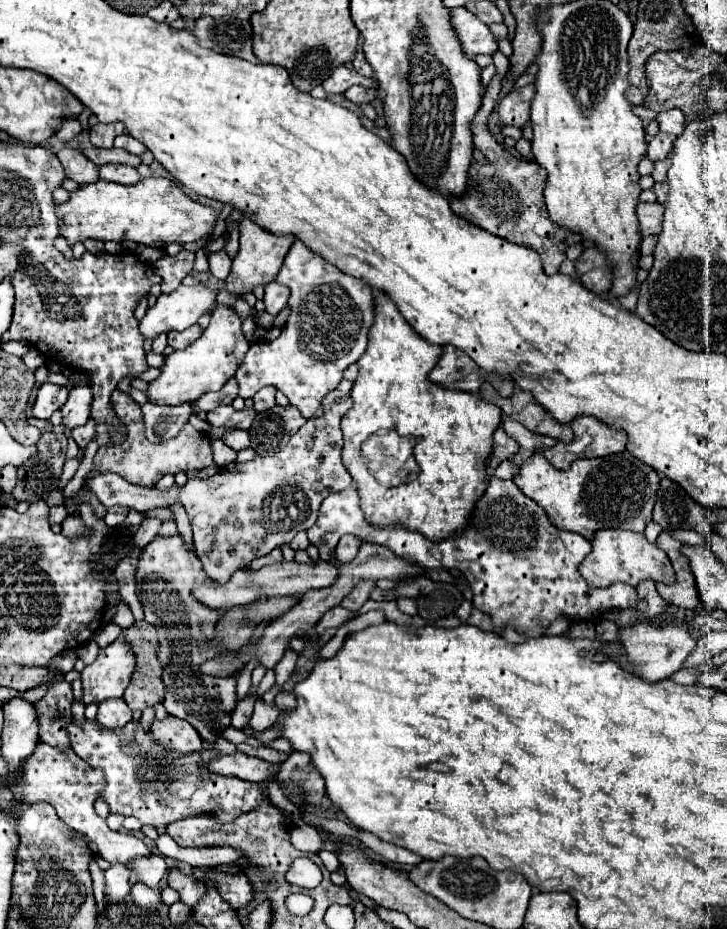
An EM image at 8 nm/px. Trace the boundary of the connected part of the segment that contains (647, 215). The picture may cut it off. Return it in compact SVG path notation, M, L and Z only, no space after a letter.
M639 203L637 217L641 223L641 235L643 237L657 235L661 231L663 211L665 211L665 207L661 203Z

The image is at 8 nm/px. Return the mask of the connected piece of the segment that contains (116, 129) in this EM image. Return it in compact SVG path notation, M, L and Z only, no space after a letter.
M97 123L91 129L91 143L93 143L93 147L109 149L109 147L113 147L113 139L121 133L125 133L125 127L121 123L109 123L109 125Z

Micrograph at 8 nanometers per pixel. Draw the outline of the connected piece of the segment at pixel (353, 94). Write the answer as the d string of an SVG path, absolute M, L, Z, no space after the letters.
M353 87L345 91L345 97L353 103L371 103L377 95L377 89L365 89L365 87Z

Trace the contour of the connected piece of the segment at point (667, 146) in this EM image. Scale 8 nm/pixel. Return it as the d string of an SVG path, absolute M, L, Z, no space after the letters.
M657 133L651 141L649 141L649 147L647 147L647 157L651 157L653 161L659 161L663 157L667 157L671 153L671 145L677 137L675 135L669 135L669 133Z

